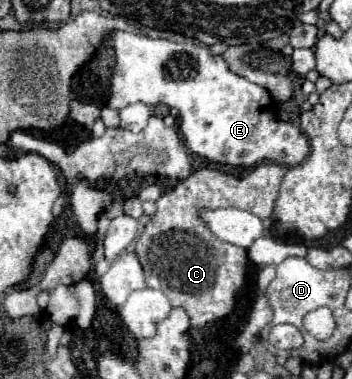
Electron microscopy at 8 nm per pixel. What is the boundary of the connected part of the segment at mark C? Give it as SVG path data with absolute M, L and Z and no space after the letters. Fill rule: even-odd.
M262 163L246 177L238 179L216 169L196 169L188 179L178 181L172 191L164 193L156 201L158 211L154 217L142 215L136 219L138 233L122 253L136 255L144 273L144 285L148 289L162 291L170 299L172 309L182 307L188 313L192 327L208 331L210 323L232 313L236 293L244 283L248 255L246 249L238 249L232 243L216 239L216 235L212 235L212 231L204 227L200 211L216 207L236 207L254 212L264 221L268 220L280 193L284 171L286 167L280 167L276 163Z

